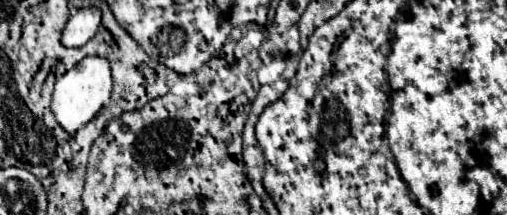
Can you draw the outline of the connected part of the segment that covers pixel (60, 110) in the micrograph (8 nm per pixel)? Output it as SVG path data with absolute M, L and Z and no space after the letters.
M83 58L75 68L65 72L57 82L51 98L51 110L55 114L57 124L69 132L75 134L79 128L83 128L87 122L91 122L97 112L107 106L109 96L111 96L111 68L105 58Z

